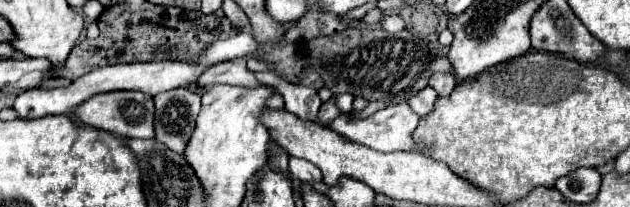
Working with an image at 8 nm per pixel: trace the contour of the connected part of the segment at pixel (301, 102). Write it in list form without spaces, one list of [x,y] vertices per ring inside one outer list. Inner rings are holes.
[[[254,72],[254,75],[262,81],[262,83],[272,83],[278,93],[284,97],[284,103],[286,103],[286,111],[294,113],[296,117],[304,119],[304,121],[316,121],[316,115],[318,115],[318,109],[322,105],[318,93],[314,87],[306,87],[306,85],[300,85],[300,83],[292,83],[284,77],[278,77],[274,73],[258,73]]]

